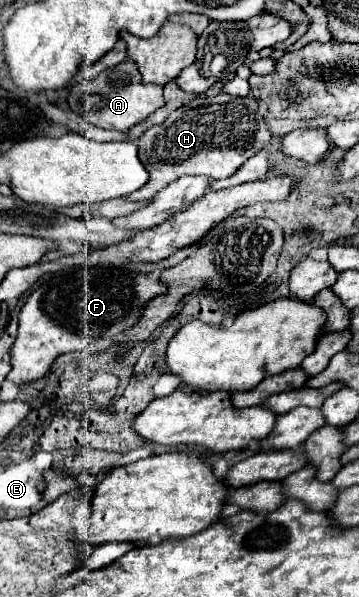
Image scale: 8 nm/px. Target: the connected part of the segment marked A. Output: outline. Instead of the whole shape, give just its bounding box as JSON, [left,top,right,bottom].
[70,60,166,132]

